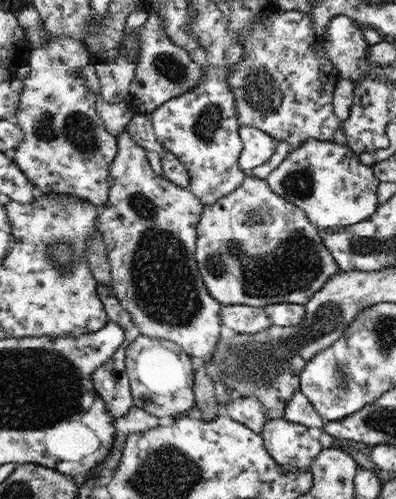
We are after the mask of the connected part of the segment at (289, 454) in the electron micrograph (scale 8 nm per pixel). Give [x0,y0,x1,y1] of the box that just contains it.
[260,418,323,472]

